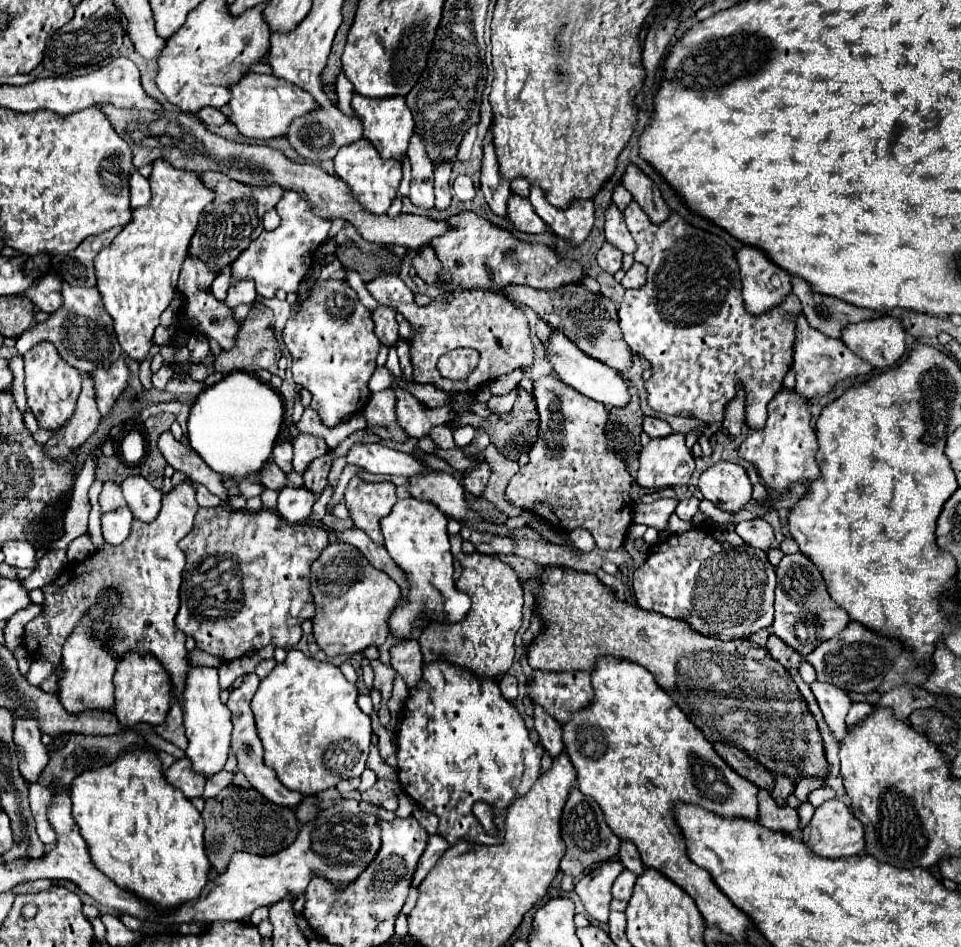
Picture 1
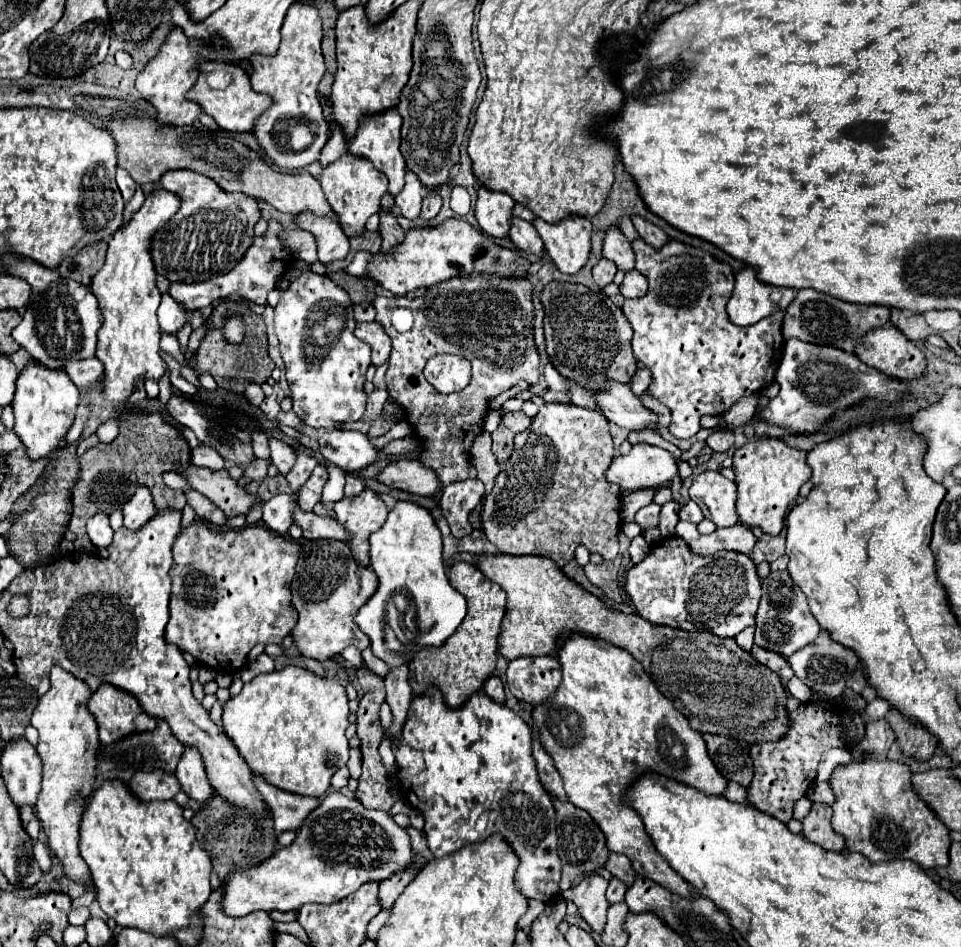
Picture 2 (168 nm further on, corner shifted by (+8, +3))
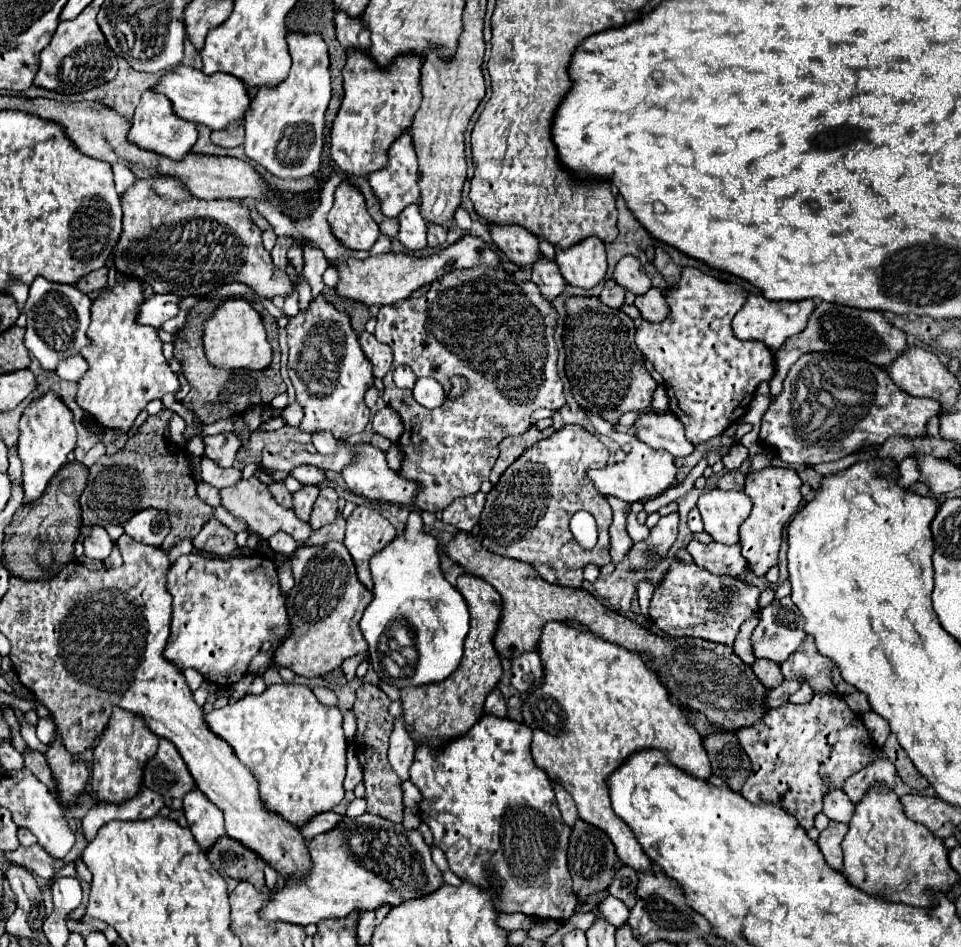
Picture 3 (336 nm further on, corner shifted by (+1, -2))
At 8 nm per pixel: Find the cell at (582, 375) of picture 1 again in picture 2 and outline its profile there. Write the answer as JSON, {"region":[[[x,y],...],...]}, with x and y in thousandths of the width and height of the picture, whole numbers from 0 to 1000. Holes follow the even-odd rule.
{"region":[[[633,402],[631,411],[616,413],[616,417],[635,447],[641,447],[653,455],[683,453],[685,449],[683,436],[672,432],[653,407]]]}

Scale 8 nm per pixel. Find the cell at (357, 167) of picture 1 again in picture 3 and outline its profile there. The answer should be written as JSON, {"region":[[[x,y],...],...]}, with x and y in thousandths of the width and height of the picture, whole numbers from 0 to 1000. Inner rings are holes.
{"region":[[[355,192],[351,196],[342,237],[349,241],[349,249],[365,264],[386,264],[394,251],[394,239],[384,228],[380,207],[367,192]]]}

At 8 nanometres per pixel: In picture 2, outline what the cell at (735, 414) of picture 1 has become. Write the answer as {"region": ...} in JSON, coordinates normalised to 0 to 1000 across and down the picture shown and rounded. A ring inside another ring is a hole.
{"region":[[[747,455],[747,457],[739,459],[739,461],[735,464],[735,468],[737,468],[737,472],[739,472],[741,476],[755,478],[758,474],[764,472],[764,457],[751,457],[751,455]]]}

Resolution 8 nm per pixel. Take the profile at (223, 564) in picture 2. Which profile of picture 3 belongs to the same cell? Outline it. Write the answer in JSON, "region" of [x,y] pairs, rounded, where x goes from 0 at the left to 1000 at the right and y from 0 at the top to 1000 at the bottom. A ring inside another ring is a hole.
{"region":[[[199,583],[186,587],[174,606],[174,623],[180,629],[180,655],[178,672],[172,682],[172,695],[186,705],[205,705],[215,720],[238,724],[251,718],[257,710],[263,693],[272,686],[276,676],[292,680],[303,669],[303,657],[299,648],[299,627],[290,619],[288,598],[276,587],[220,587],[213,583]]]}

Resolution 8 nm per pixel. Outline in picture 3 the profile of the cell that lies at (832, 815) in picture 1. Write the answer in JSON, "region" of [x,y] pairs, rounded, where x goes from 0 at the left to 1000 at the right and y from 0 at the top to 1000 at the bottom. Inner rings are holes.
{"region":[[[865,866],[863,872],[852,881],[850,891],[861,908],[861,912],[869,919],[877,919],[877,900],[875,900],[875,887],[881,881],[881,870]]]}

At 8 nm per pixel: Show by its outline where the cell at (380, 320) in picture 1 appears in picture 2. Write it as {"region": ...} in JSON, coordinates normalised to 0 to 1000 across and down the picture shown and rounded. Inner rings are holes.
{"region":[[[373,341],[368,347],[370,356],[375,356],[375,360],[383,362],[387,369],[387,385],[395,388],[404,381],[406,375],[406,358],[400,352],[400,347],[393,341]]]}

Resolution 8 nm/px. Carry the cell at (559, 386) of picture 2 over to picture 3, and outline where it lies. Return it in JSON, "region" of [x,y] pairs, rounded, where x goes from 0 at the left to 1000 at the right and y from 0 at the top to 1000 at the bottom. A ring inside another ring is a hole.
{"region":[[[609,435],[611,444],[617,448],[617,452],[623,456],[623,458],[630,458],[634,463],[638,463],[642,468],[657,470],[657,477],[652,479],[652,484],[644,490],[636,490],[636,492],[630,492],[625,496],[615,496],[613,498],[613,505],[617,509],[617,513],[625,520],[625,522],[632,522],[632,524],[640,524],[640,526],[646,526],[650,530],[669,530],[669,528],[675,528],[675,526],[682,526],[686,524],[688,520],[692,520],[696,513],[700,513],[702,509],[702,503],[704,503],[704,492],[700,488],[700,482],[694,477],[694,475],[680,475],[675,473],[673,469],[669,467],[663,467],[663,463],[660,459],[644,457],[640,452],[636,452],[638,448],[615,435]]]}

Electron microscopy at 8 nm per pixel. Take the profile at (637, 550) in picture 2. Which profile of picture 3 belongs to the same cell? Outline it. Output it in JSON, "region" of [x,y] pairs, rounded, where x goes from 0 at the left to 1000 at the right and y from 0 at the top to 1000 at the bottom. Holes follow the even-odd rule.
{"region":[[[665,612],[665,615],[663,615],[665,640],[667,640],[667,648],[669,648],[669,650],[673,650],[675,636],[677,636],[677,631],[680,631],[680,623],[682,623],[682,619],[677,617],[677,612]]]}

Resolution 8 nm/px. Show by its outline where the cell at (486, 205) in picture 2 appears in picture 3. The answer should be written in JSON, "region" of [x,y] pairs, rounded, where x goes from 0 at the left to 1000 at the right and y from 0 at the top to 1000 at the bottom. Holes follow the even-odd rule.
{"region":[[[509,237],[509,247],[517,262],[544,283],[553,281],[563,268],[557,249],[540,237]]]}

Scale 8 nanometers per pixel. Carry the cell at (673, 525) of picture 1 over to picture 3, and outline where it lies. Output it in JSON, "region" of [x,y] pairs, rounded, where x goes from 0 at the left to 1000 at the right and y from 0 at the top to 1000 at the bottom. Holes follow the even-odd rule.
{"region":[[[719,570],[715,577],[717,585],[721,587],[723,596],[742,604],[742,606],[761,606],[761,608],[771,608],[771,604],[777,602],[777,591],[773,591],[771,585],[771,574],[732,574],[727,570]]]}

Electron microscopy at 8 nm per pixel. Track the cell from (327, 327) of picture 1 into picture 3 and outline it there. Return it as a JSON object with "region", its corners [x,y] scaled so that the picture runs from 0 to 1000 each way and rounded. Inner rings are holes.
{"region":[[[336,310],[326,315],[317,327],[313,327],[309,334],[301,336],[299,342],[299,363],[301,363],[301,399],[309,414],[309,424],[315,429],[315,444],[311,448],[313,456],[344,456],[351,465],[359,465],[365,458],[371,458],[380,454],[386,433],[380,429],[378,418],[388,408],[388,389],[378,376],[378,370],[371,359],[371,351],[365,346],[365,338],[361,329],[351,327],[344,319],[338,317]]]}

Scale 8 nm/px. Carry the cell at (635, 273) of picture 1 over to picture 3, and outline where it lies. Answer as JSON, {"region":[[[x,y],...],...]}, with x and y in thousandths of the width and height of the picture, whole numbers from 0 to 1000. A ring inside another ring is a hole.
{"region":[[[677,304],[671,310],[663,313],[661,323],[665,325],[667,334],[671,338],[677,338],[677,340],[690,338],[690,334],[694,334],[694,321],[692,321],[690,308],[686,304]]]}

